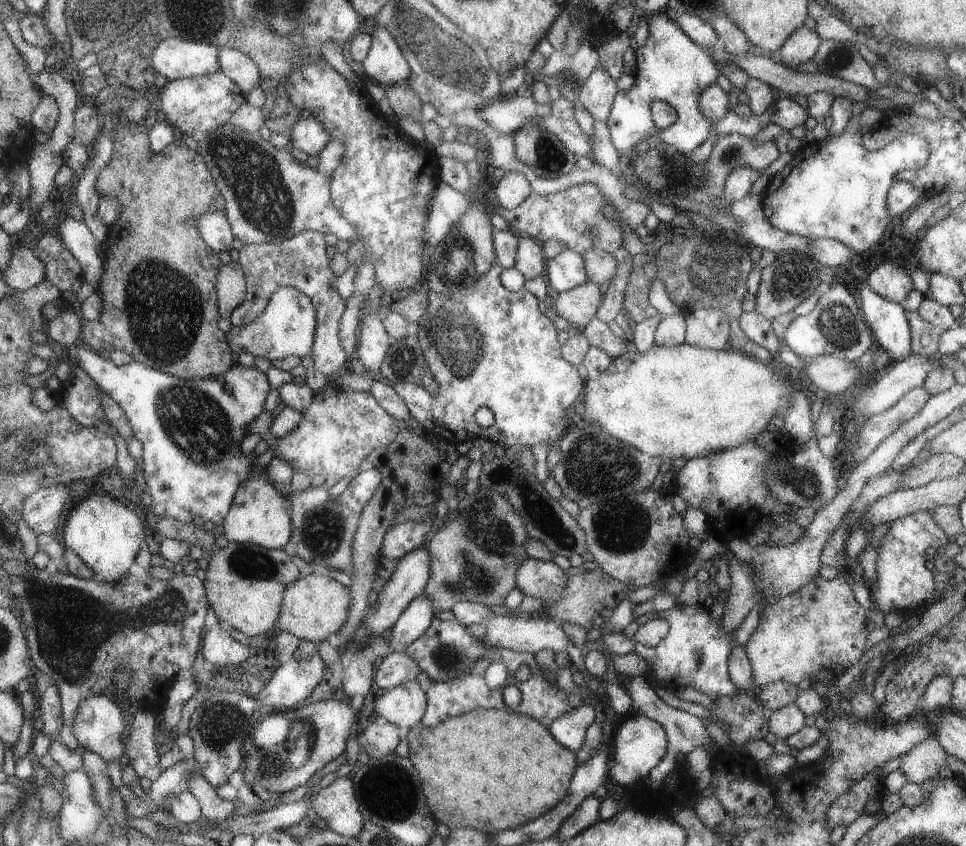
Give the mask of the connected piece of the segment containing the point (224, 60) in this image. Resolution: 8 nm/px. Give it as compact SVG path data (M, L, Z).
M221 47L219 50L219 64L229 78L248 94L254 88L261 86L261 72L258 64L242 50L229 47Z

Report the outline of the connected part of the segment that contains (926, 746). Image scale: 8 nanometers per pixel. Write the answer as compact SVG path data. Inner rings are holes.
M930 736L898 757L898 768L906 782L919 783L936 779L939 768L946 765L947 754L939 746L938 739Z

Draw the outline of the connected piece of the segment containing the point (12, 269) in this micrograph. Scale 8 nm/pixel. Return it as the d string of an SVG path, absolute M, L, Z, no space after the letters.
M18 245L11 264L2 273L7 284L19 291L29 290L46 278L43 260L33 250Z

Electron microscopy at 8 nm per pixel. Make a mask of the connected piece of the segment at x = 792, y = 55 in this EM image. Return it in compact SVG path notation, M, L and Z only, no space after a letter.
M801 25L777 49L779 63L785 68L795 69L799 64L811 59L817 50L820 40L813 29Z

